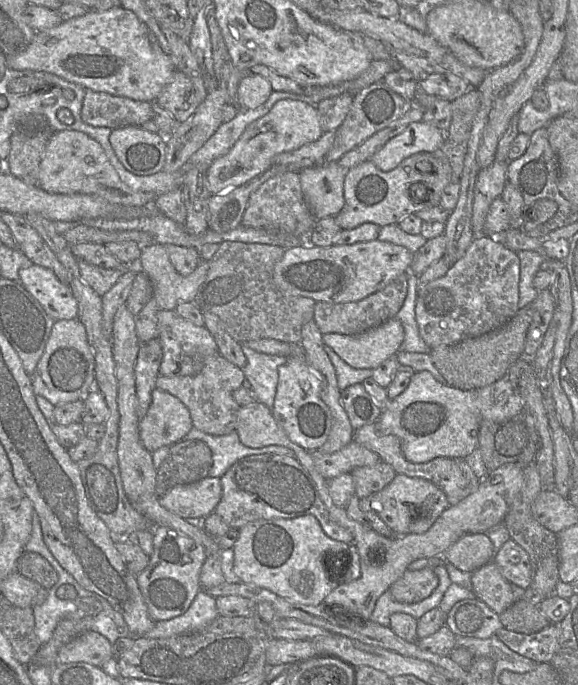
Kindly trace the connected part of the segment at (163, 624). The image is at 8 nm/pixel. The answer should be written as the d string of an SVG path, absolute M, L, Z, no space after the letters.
M200 590L185 613L169 620L158 621L141 637L169 638L171 636L200 630L219 616L216 598Z

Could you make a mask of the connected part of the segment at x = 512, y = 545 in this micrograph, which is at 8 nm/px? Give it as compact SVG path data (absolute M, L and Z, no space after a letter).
M511 538L494 555L504 578L522 589L530 588L531 564L527 552Z

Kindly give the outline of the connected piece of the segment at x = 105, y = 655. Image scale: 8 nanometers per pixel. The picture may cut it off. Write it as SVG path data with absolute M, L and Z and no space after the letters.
M86 631L59 650L56 663L85 662L101 667L111 658L113 658L113 652L110 641L95 631Z

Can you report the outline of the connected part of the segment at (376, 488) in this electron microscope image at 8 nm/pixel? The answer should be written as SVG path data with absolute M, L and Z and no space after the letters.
M384 461L372 466L357 467L351 475L355 484L355 494L363 499L381 491L397 475L395 470Z

